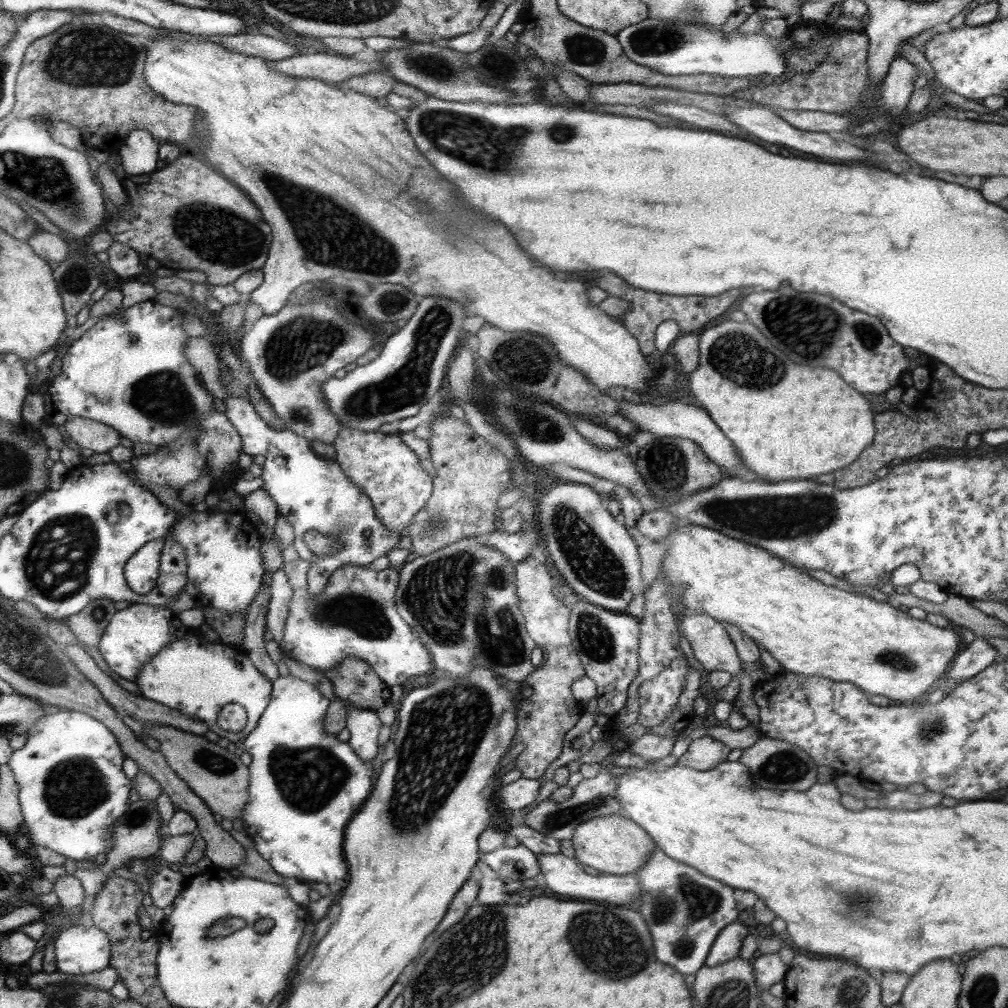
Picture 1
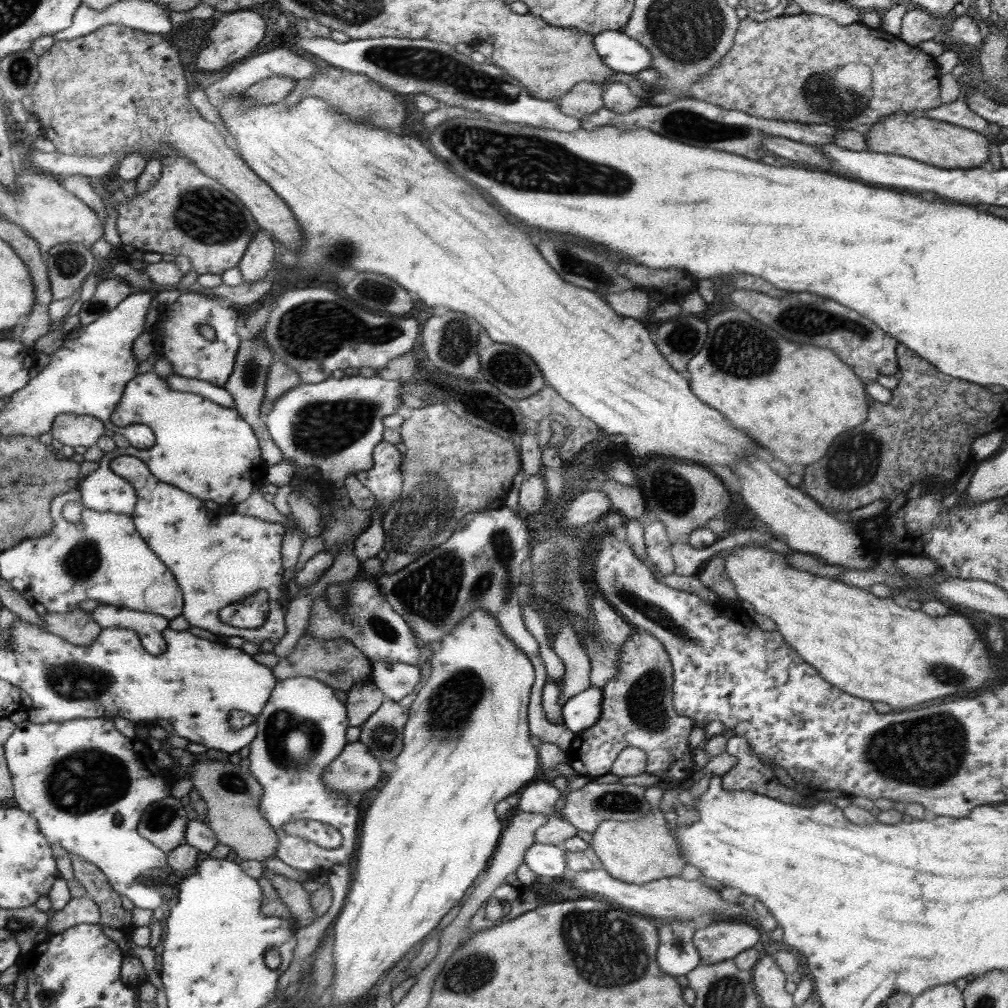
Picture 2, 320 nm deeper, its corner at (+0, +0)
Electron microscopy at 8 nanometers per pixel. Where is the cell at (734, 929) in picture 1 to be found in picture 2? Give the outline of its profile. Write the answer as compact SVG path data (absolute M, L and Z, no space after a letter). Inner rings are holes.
M718 921L712 924L695 930L694 933L694 947L698 950L701 958L701 964L716 964L724 960L733 959L740 952L756 946L758 942L758 930L748 926L748 921Z

